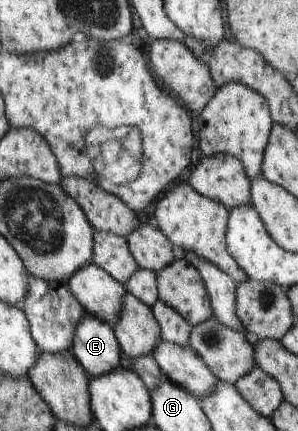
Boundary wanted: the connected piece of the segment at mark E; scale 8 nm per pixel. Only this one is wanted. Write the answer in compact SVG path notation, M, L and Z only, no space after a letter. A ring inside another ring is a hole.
M85 313L77 323L71 352L89 377L108 373L120 365L120 345L110 324Z

